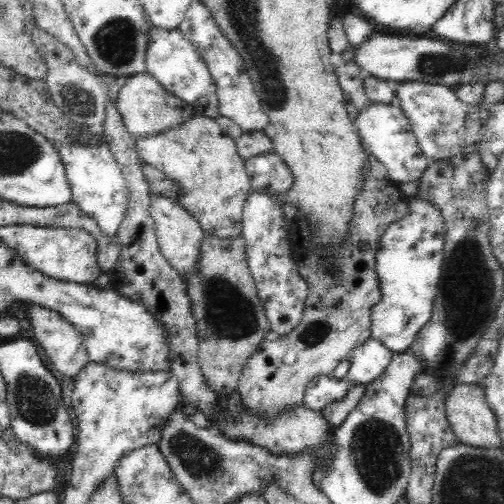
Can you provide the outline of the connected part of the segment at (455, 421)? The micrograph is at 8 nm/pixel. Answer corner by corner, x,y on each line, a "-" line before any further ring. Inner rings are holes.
462,383
457,384
443,403
448,422
458,442
478,448
503,448
496,417
486,402
484,389
480,383
467,384
467,386

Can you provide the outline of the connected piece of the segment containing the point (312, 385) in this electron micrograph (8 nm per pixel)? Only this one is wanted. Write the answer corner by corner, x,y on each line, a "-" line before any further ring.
318,375
307,384
303,404
307,409
323,411
330,403
341,401
350,384
333,376

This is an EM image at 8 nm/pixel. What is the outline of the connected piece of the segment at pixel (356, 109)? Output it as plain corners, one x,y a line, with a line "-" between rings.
356,47
344,50
341,53
340,65
335,68
338,84
344,93
345,107
352,121
371,105
364,90
364,78
360,74
362,69
356,66
354,54

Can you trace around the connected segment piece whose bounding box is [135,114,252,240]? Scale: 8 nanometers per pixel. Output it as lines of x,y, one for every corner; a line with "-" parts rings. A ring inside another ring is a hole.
194,114
186,122
163,133
138,137
135,145
144,163
166,173
180,185
176,203
196,218
205,235
224,240
241,236
242,210
252,187
244,170
245,160
238,154
235,140
220,128
215,119

